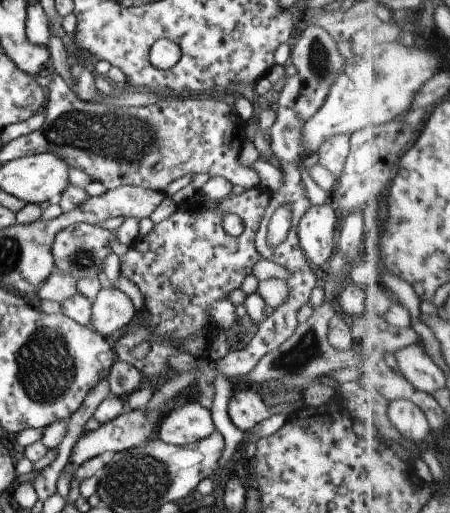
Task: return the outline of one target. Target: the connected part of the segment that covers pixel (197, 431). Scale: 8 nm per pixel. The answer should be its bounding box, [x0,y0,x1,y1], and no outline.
[158,400,215,446]

